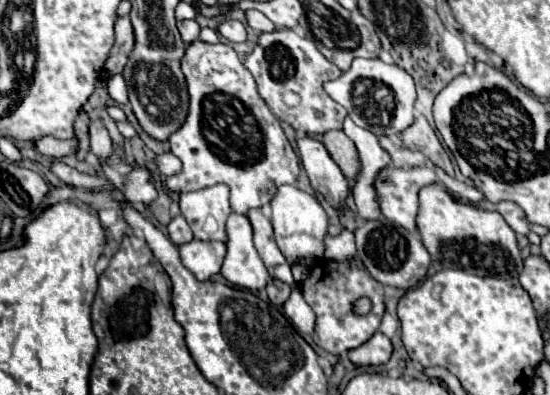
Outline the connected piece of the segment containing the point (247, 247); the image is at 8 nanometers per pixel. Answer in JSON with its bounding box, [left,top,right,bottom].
[221,212,273,290]

